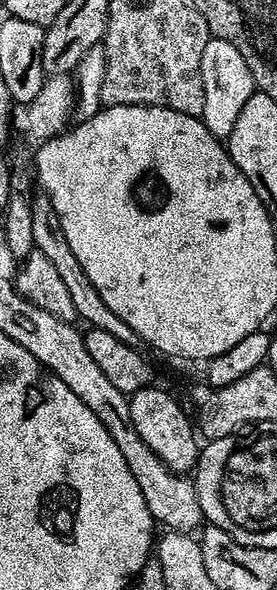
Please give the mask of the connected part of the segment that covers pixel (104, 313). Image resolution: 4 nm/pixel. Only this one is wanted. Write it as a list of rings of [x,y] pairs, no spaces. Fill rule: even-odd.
[[[40,192],[33,197],[32,211],[34,212],[36,249],[42,252],[42,256],[46,256],[46,260],[50,260],[50,264],[54,264],[54,269],[62,276],[62,281],[66,283],[66,288],[72,297],[77,319],[85,318],[89,322],[87,324],[89,327],[102,332],[110,332],[110,336],[122,340],[122,344],[139,347],[141,340],[138,332],[134,332],[134,328],[130,328],[130,324],[126,324],[126,320],[118,320],[118,316],[114,316],[114,312],[110,312],[110,308],[106,308],[106,300],[102,300],[102,296],[98,296],[98,288],[94,288],[94,284],[90,284],[90,276],[86,276],[82,264],[78,264],[78,256],[74,256],[74,251],[70,249],[70,244],[66,241],[66,232],[62,232],[62,224],[58,220],[58,212],[54,212],[54,204],[48,199],[47,194]]]

